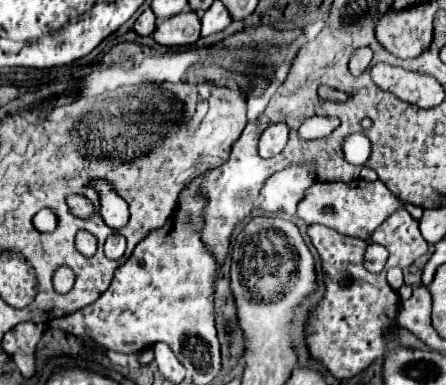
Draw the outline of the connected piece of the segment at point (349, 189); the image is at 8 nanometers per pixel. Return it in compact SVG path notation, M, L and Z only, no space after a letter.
M354 179L350 183L314 183L306 191L304 201L300 201L300 205L298 205L298 217L306 223L326 225L330 229L336 229L342 235L348 235L348 237L368 239L372 235L372 231L386 217L390 217L390 213L394 213L394 209L400 208L405 208L417 220L422 217L421 207L398 201L386 189L386 185L382 185L382 181L368 183L362 179Z

